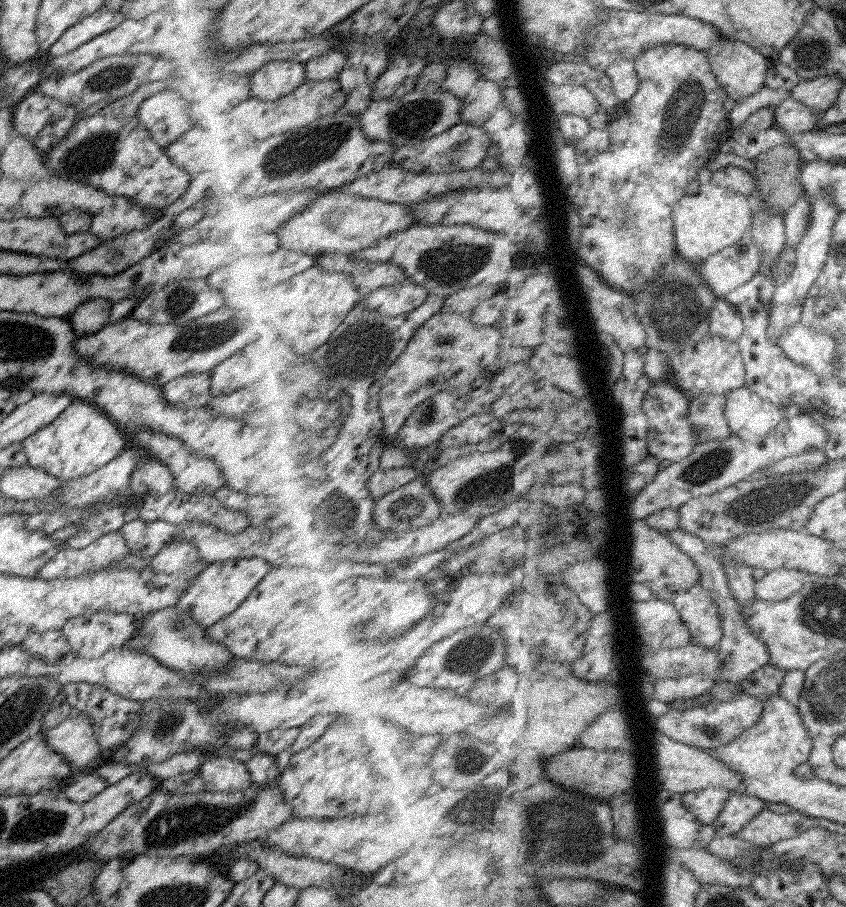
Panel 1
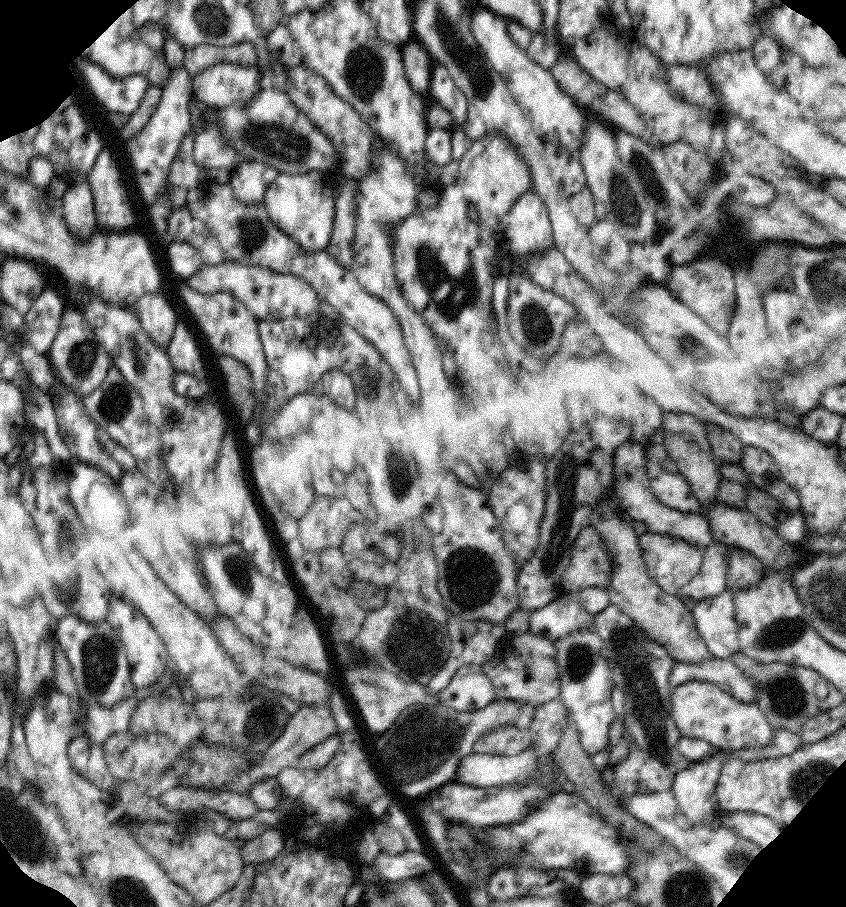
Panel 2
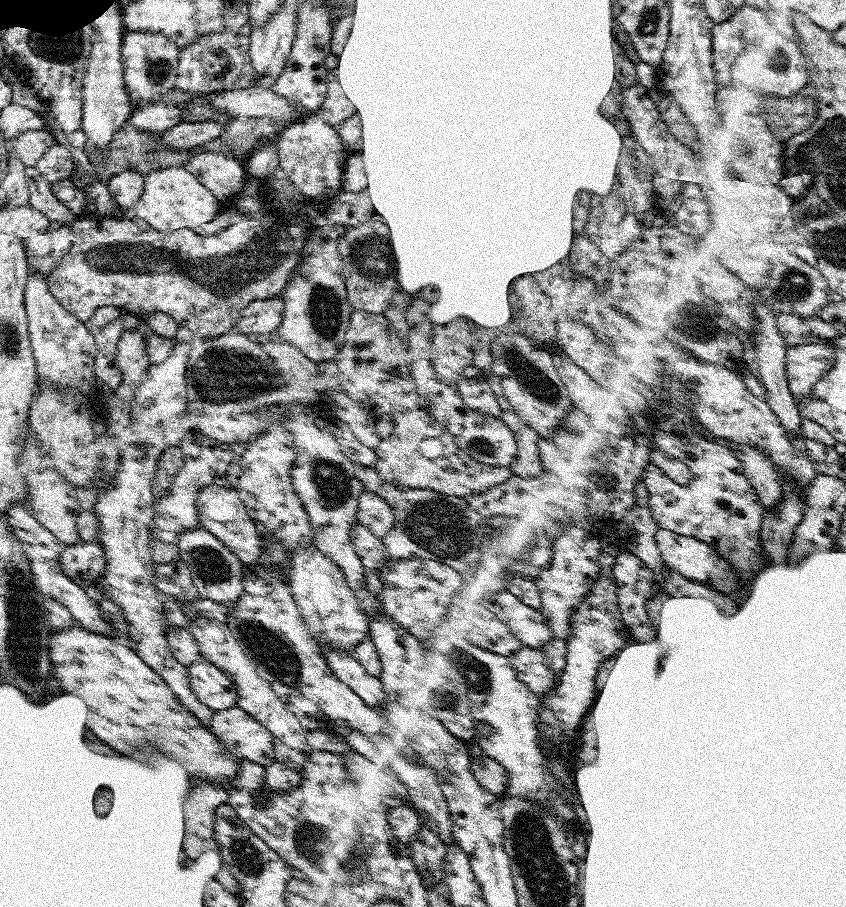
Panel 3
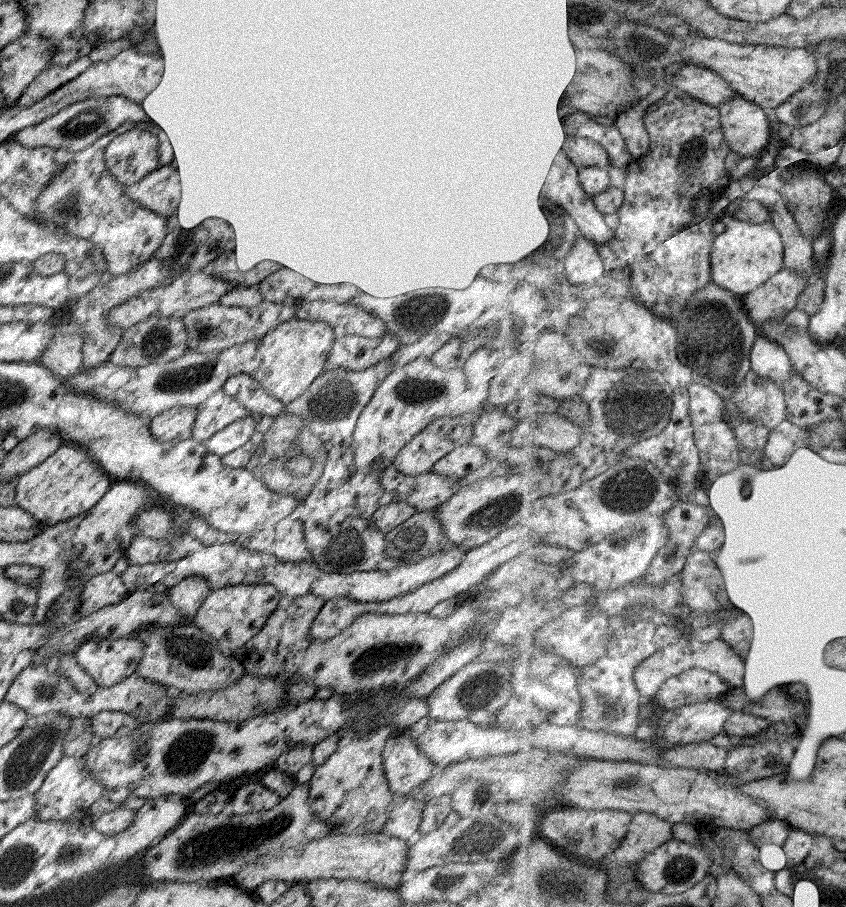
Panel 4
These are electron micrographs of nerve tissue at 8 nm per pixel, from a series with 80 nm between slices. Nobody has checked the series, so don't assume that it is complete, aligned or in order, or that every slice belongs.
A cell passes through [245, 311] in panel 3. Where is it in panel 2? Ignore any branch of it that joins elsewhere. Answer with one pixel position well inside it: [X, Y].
[311, 727]

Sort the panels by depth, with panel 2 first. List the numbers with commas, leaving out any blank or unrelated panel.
2, 4, 1, 3

